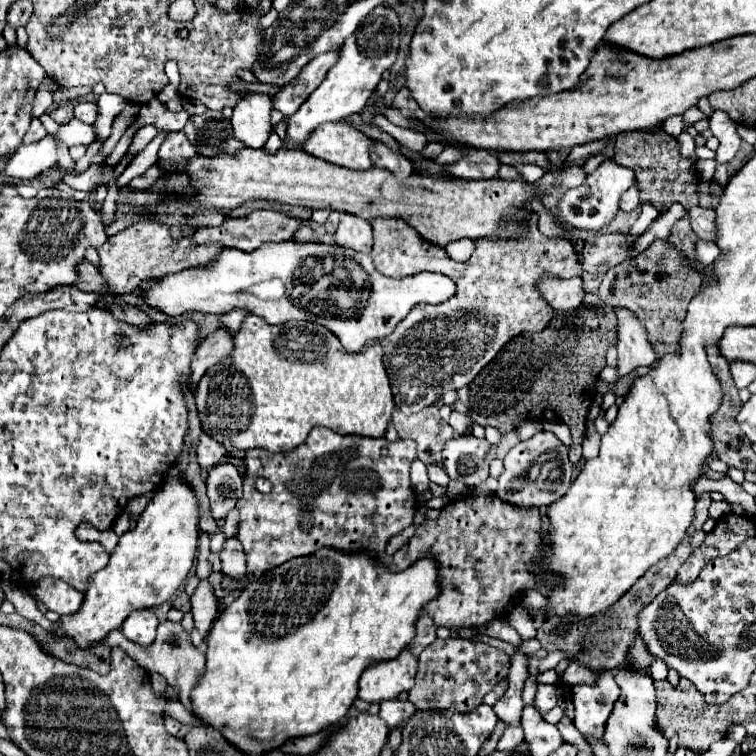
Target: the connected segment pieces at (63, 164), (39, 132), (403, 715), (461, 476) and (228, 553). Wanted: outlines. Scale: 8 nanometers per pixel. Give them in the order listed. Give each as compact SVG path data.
M59 143L58 164L61 168L72 171L75 168L75 162L69 155L69 150L66 145Z
M33 117L33 119L31 119L31 127L29 127L29 131L25 133L23 143L35 143L37 139L43 139L45 135L47 135L47 131L45 131L43 123L41 123L37 117Z
M393 699L393 701L383 701L381 703L381 711L379 711L379 717L387 723L389 729L395 729L401 721L407 721L415 715L415 705L409 703L409 701L399 701L399 699Z
M459 435L445 443L443 467L451 479L475 487L489 477L489 463L495 459L497 445L475 435Z
M229 539L221 551L221 565L223 573L231 579L243 579L247 575L245 571L245 553L241 551L241 545L235 539Z

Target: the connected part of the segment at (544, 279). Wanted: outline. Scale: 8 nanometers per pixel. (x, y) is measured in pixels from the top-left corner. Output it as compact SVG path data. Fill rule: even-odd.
M541 275L537 281L537 289L557 311L575 311L583 303L581 277L563 279L557 275Z

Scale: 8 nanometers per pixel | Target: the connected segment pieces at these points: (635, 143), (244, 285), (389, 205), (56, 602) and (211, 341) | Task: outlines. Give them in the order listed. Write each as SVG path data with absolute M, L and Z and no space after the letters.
M631 131L617 135L613 161L635 171L637 183L641 187L641 203L651 201L655 207L659 207L659 211L675 201L681 203L685 209L697 205L695 165L681 157L675 137L667 135L665 131L659 131L655 135L649 131Z
M293 241L285 243L263 243L255 251L223 249L223 253L209 265L187 269L177 275L167 275L155 287L143 293L145 303L167 313L169 317L179 317L191 311L201 313L227 313L231 309L245 309L253 315L261 315L267 323L279 325L285 321L313 321L333 331L347 351L359 351L359 347L369 339L387 337L395 331L397 323L407 317L407 313L419 303L443 303L455 295L455 283L441 273L421 272L405 279L389 279L379 275L373 267L369 255L357 251L347 251L335 243L305 243L297 245Z
M245 147L243 151L241 151L241 155L237 155L237 157L233 157L233 155L215 155L213 159L209 159L209 157L203 157L203 155L197 155L195 159L191 159L187 165L185 165L185 173L191 177L191 185L197 189L197 193L193 195L193 197L189 197L189 199L173 199L173 201L165 201L165 203L161 203L161 207L153 207L151 211L153 211L153 215L155 215L155 219L157 221L161 221L161 223L169 223L169 227L173 229L173 235L177 235L177 237L181 237L181 235L187 235L189 233L189 229L185 227L187 225L187 217L189 215L193 215L193 213L197 213L197 211L201 211L201 209L217 209L217 211L221 211L221 213L225 213L225 215L229 215L229 211L231 209L235 209L235 207L239 207L239 205L243 205L245 201L249 201L249 199L271 199L271 201L281 201L281 203L289 203L289 205L299 205L299 207L309 207L309 209L321 209L321 207L331 207L331 209L335 209L335 211L347 211L347 213L353 213L353 215L359 215L359 217L363 217L363 219L375 219L375 217L401 217L401 219L405 219L411 227L415 227L417 231L419 231L419 235L425 239L425 241L429 241L429 243L433 243L433 245L439 245L439 247L447 247L451 241L457 241L457 239L461 239L461 237L487 237L487 235L493 235L497 229L499 229L499 221L503 219L503 215L513 215L513 219L515 221L519 221L519 219L523 219L527 213L513 213L517 207L521 207L523 203L527 203L527 201L531 201L533 197L535 197L535 191L533 191L533 187L525 181L525 179L517 179L517 181L509 181L509 179L501 179L501 177L495 177L495 179L489 179L489 181L437 181L437 179L431 179L431 177L413 177L413 179L407 179L405 183L401 183L401 181L397 181L397 179L393 179L393 175L389 175L389 171L383 171L381 167L371 167L371 169L367 169L367 171L351 171L351 169L345 169L345 167L339 167L339 165L333 165L333 163L327 163L327 161L323 161L323 159L317 159L317 157L313 157L313 155L309 155L307 151L303 151L303 149L297 149L297 147L281 147L275 155L267 155L265 153L265 149L249 149L249 147Z
M41 579L29 587L29 593L35 595L41 603L45 603L47 609L59 613L61 617L75 615L85 601L83 593L69 587L61 579Z
M217 327L209 337L203 339L197 353L191 361L193 371L193 387L199 383L199 379L205 375L205 371L213 365L219 365L225 357L233 353L233 335L225 327Z

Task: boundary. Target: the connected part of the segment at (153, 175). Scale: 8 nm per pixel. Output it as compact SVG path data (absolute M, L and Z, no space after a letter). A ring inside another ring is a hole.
M153 165L153 167L149 167L143 175L135 177L135 179L129 183L129 189L131 189L131 191L149 191L161 175L163 175L163 171L157 169L157 165Z

